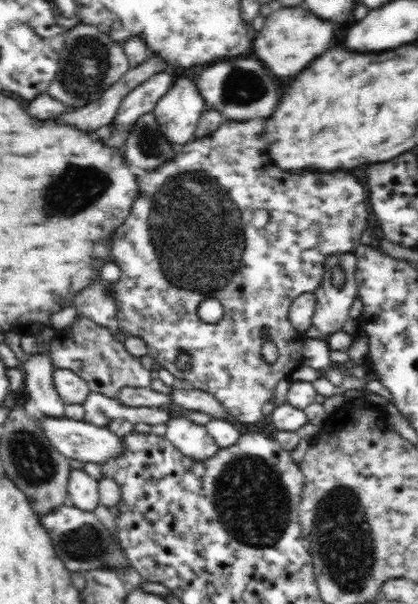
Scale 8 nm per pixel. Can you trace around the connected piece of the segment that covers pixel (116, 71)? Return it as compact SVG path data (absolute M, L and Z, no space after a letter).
M78 24L67 30L64 48L60 53L58 71L48 86L50 97L60 99L68 109L78 109L98 101L111 85L114 85L129 70L123 45L100 32L96 26Z

